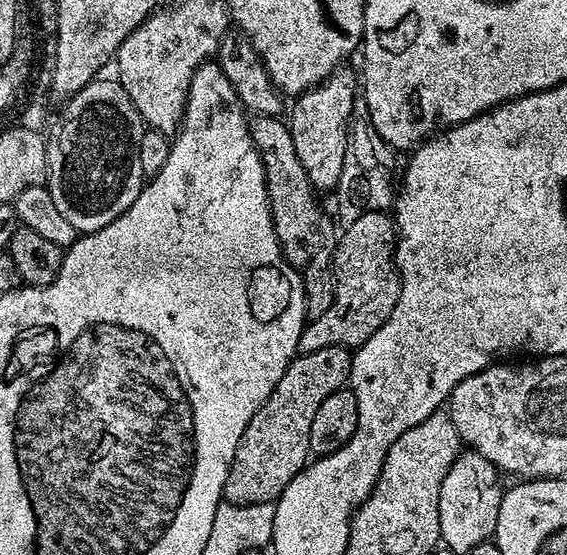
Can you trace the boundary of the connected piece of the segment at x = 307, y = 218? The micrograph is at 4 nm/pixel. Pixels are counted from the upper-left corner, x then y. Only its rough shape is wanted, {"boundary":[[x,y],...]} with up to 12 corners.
{"boundary":[[280,117],[250,132],[307,316],[332,302],[337,226]]}

